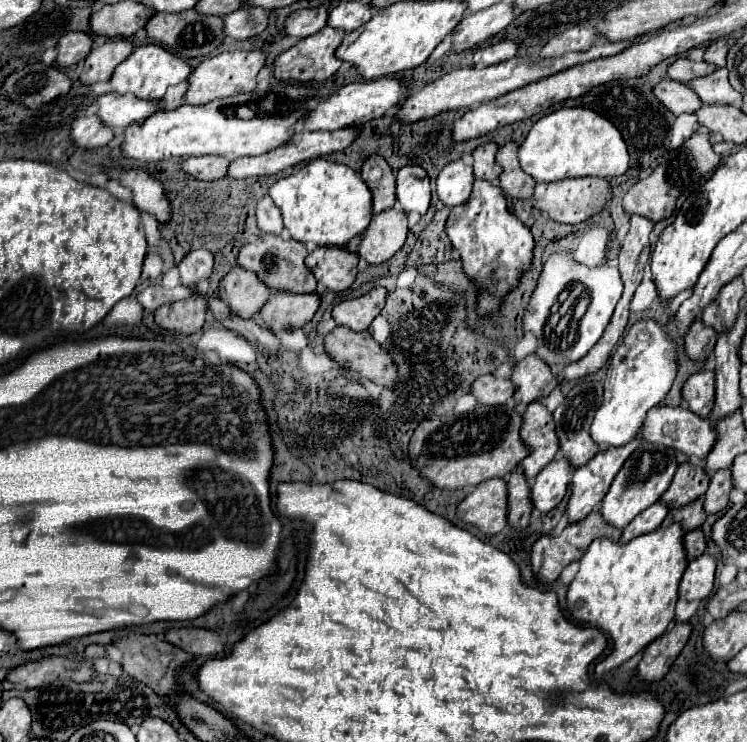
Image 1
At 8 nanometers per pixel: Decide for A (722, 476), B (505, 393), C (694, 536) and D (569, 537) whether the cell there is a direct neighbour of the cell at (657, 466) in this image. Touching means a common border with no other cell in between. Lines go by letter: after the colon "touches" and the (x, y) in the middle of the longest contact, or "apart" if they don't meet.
A: apart
B: apart
C: apart
D: touches (608, 522)

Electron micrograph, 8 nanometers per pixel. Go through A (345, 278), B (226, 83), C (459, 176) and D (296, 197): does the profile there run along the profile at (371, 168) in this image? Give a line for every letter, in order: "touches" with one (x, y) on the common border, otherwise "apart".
A: apart
B: apart
C: apart
D: touches (370, 191)

